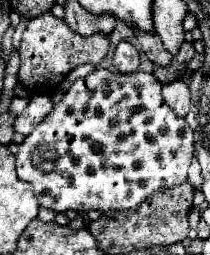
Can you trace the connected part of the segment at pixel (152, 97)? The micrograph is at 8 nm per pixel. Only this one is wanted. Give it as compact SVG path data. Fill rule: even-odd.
M93 70L91 74L87 74L85 78L79 78L69 92L63 94L63 100L59 104L55 104L55 108L51 110L51 114L23 140L23 144L19 146L19 154L17 154L17 176L21 180L27 180L33 184L35 196L39 206L53 210L53 212L67 212L67 210L77 210L77 212L89 212L89 210L99 210L99 212L107 212L107 210L129 210L139 206L139 202L143 202L143 198L147 198L147 194L161 190L161 188L171 188L177 186L179 182L187 180L187 170L191 164L191 156L193 156L193 130L189 128L189 124L185 122L185 118L179 118L161 98L161 82L157 82L157 78L153 74L147 72L131 72L131 74L117 74L111 70ZM43 162L53 162L53 170L51 172L41 172L41 164Z

